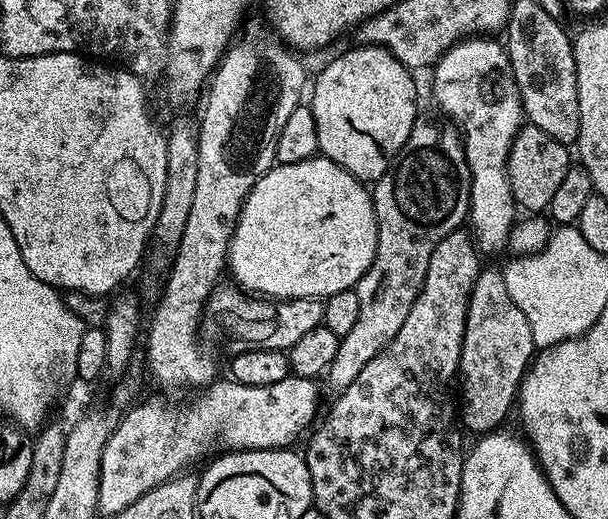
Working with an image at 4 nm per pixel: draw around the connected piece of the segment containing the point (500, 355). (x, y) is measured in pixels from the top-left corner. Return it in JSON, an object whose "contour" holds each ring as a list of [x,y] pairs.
{"contour":[[[480,269],[477,280],[473,284],[473,292],[469,296],[469,308],[465,318],[465,336],[461,342],[461,360],[459,361],[458,381],[463,382],[463,402],[461,398],[461,422],[475,433],[475,436],[490,434],[504,425],[507,413],[512,413],[517,402],[519,386],[527,375],[537,347],[533,340],[533,332],[529,328],[529,320],[521,313],[521,308],[509,300],[509,288],[505,288],[502,269]]]}

